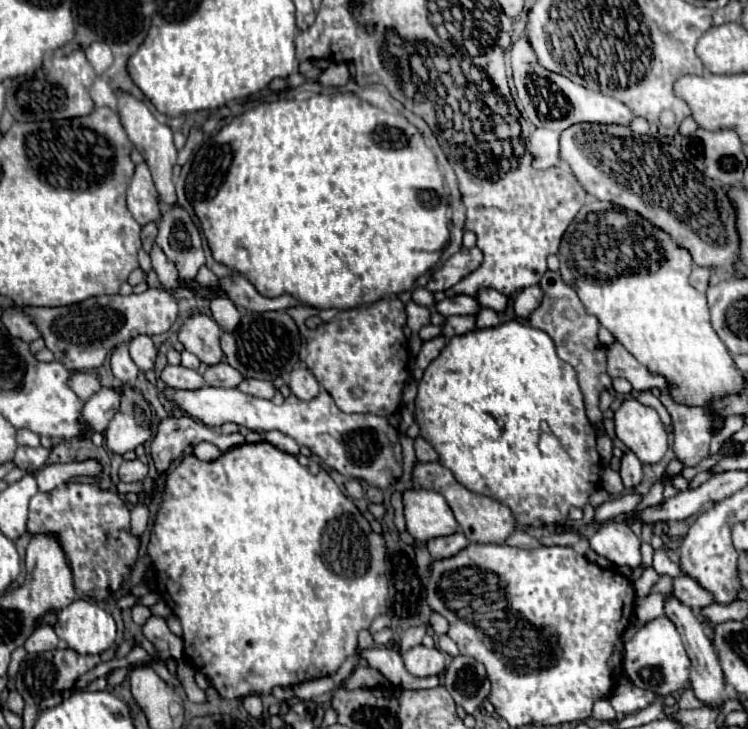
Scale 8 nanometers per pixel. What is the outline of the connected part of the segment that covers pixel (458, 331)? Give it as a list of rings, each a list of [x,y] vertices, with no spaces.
[[[470,315],[448,317],[446,323],[444,323],[444,327],[442,327],[442,335],[446,339],[450,339],[450,337],[456,337],[456,335],[464,335],[468,331],[474,331],[476,329],[474,321],[476,321],[476,317],[470,317]]]

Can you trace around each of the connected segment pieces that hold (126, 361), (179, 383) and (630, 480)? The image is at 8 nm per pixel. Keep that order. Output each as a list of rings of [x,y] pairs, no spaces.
[[[118,345],[118,347],[114,349],[110,367],[112,367],[112,373],[116,375],[116,379],[118,379],[120,383],[130,385],[130,383],[136,381],[138,367],[136,367],[136,363],[132,361],[132,357],[130,357],[130,353],[128,353],[128,345]]]
[[[166,365],[162,369],[160,379],[168,385],[168,387],[176,387],[176,389],[198,389],[204,387],[204,379],[198,371],[194,369],[186,369],[182,365]]]
[[[624,451],[624,455],[622,455],[620,477],[622,477],[626,489],[634,489],[642,481],[642,463],[638,461],[638,457],[632,451]]]

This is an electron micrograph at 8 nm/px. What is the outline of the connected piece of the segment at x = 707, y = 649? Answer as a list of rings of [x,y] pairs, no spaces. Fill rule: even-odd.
[[[668,597],[666,601],[666,607],[664,607],[664,613],[666,617],[676,625],[676,629],[680,631],[680,637],[682,637],[682,643],[688,651],[688,657],[692,659],[692,667],[690,667],[690,687],[694,691],[694,695],[704,701],[706,705],[712,705],[712,707],[718,707],[722,705],[720,701],[720,693],[724,689],[724,677],[722,677],[722,669],[720,669],[720,663],[718,663],[718,657],[714,653],[714,647],[710,643],[710,639],[704,635],[704,625],[696,619],[694,611],[686,605],[682,605],[678,599],[674,597]]]

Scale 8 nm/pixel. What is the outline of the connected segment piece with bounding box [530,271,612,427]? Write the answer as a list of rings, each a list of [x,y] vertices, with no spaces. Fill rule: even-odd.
[[[546,271],[546,275],[540,281],[540,287],[544,291],[544,301],[530,315],[530,325],[548,333],[552,337],[554,345],[556,345],[558,357],[574,367],[574,371],[578,373],[578,383],[580,383],[582,395],[584,395],[586,415],[592,421],[592,425],[602,427],[602,413],[598,409],[598,401],[600,401],[600,393],[604,389],[612,391],[612,377],[606,371],[606,355],[604,355],[606,345],[602,345],[600,339],[598,339],[600,323],[594,315],[586,313],[586,309],[580,303],[576,291],[562,281],[560,273]]]

